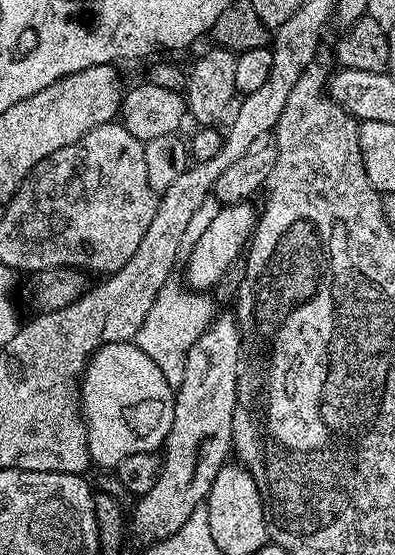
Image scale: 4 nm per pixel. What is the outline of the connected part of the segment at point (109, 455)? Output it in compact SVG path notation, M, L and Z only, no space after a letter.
M134 341L105 343L97 348L83 370L79 402L92 464L111 469L133 453L158 452L175 424L176 392L165 381L165 373Z

